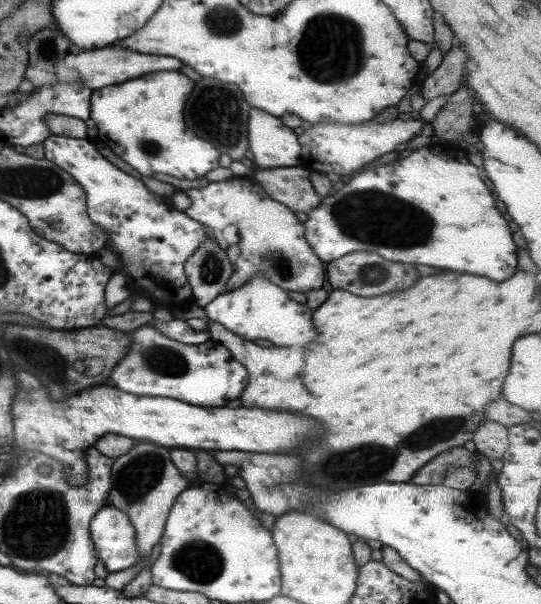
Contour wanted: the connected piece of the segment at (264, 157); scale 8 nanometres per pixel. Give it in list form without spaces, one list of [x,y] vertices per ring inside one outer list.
[[[251,108],[248,124],[248,144],[254,156],[254,166],[261,168],[299,167],[301,164],[301,145],[298,136],[287,126],[281,124],[279,118],[271,116],[258,108]]]

